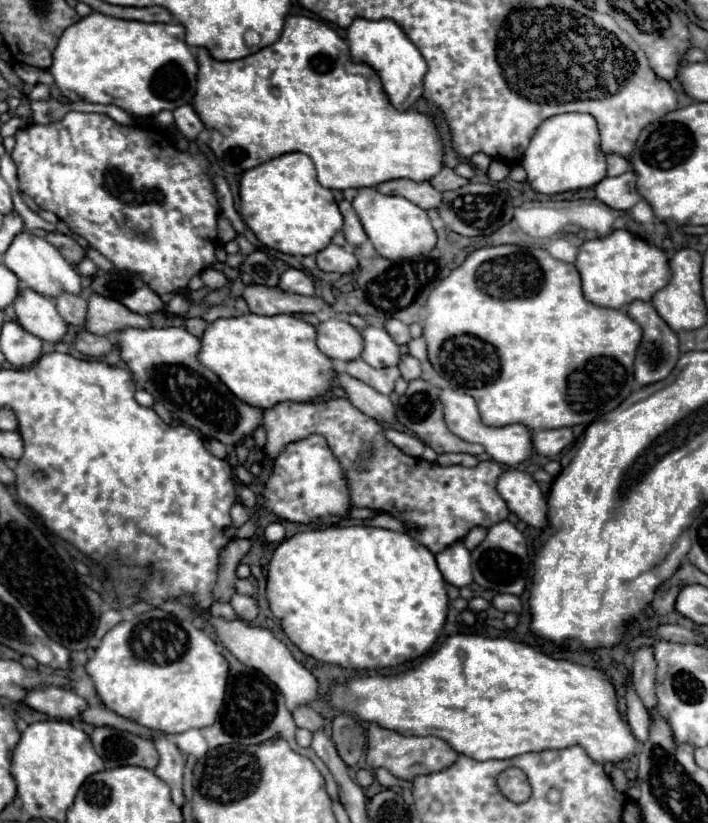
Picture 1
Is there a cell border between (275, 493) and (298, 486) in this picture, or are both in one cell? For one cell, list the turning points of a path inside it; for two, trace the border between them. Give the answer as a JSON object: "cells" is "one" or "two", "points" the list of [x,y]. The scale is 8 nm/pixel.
{"cells":"one","points":[[284,494]]}

